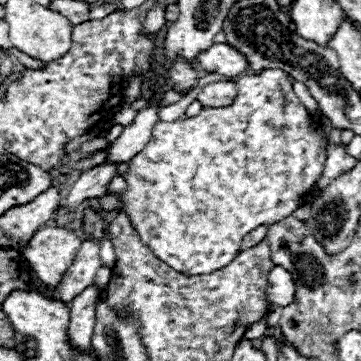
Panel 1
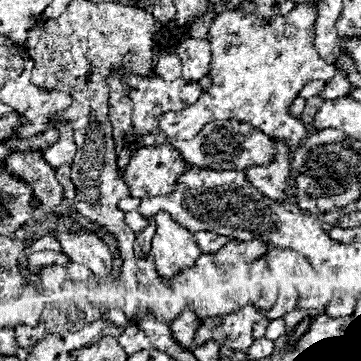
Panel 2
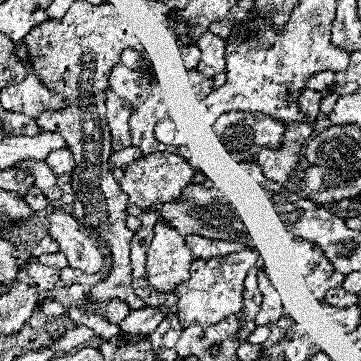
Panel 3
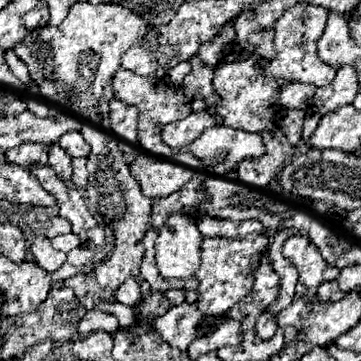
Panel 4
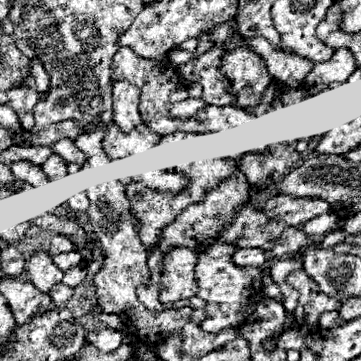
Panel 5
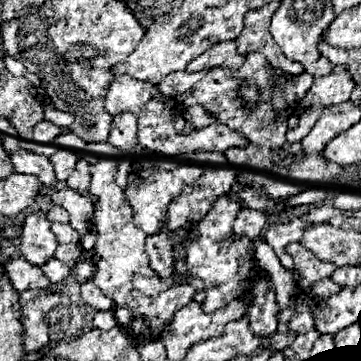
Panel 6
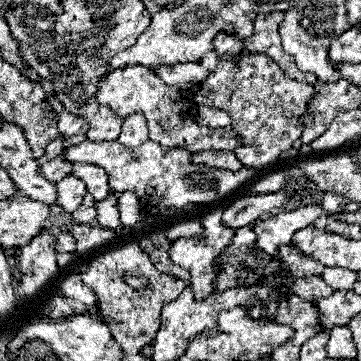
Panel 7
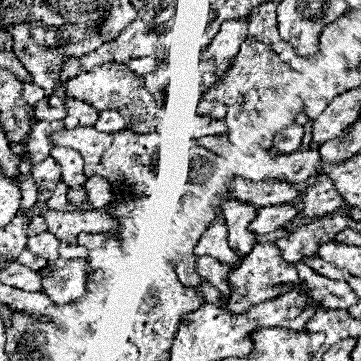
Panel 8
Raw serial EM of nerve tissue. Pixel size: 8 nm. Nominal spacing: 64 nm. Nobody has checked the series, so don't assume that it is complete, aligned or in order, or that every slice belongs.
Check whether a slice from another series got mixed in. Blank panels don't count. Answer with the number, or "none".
1

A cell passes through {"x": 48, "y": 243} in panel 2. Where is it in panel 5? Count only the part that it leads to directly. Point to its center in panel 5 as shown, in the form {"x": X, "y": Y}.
{"x": 59, "y": 245}

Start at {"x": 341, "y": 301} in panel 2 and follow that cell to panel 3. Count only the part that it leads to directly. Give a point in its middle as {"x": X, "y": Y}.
{"x": 338, "y": 298}

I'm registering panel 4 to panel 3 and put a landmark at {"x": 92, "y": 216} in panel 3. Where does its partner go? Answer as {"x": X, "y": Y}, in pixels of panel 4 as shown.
{"x": 104, "y": 199}

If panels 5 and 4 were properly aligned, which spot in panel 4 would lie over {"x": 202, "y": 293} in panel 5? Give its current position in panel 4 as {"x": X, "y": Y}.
{"x": 200, "y": 271}

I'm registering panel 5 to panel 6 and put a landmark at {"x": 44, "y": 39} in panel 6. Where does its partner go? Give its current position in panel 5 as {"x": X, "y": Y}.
{"x": 41, "y": 13}

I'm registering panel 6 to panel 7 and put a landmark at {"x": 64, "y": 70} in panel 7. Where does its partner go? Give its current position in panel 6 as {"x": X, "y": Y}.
{"x": 54, "y": 71}

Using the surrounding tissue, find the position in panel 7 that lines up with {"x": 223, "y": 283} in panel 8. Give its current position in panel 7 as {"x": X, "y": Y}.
{"x": 199, "y": 269}

